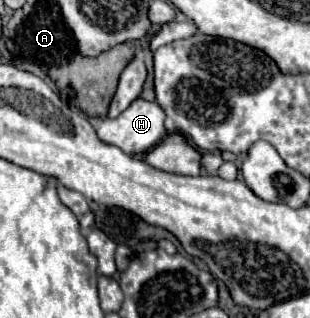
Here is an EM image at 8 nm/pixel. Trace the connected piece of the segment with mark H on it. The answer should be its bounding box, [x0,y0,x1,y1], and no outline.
[97,99,167,155]

